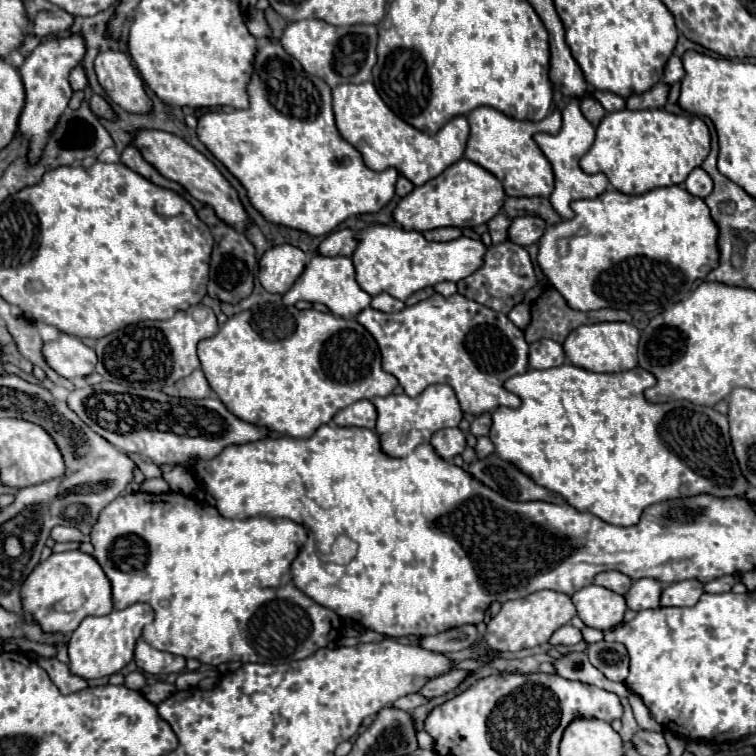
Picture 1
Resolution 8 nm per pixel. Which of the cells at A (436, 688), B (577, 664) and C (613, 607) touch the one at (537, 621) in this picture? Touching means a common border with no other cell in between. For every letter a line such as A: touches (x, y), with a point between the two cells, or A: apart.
A: apart
B: apart
C: touches (573, 605)

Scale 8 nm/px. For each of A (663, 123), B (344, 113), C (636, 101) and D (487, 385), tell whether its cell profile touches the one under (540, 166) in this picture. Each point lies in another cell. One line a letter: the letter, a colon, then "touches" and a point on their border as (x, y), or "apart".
A: apart
B: touches (468, 135)
C: apart
D: apart

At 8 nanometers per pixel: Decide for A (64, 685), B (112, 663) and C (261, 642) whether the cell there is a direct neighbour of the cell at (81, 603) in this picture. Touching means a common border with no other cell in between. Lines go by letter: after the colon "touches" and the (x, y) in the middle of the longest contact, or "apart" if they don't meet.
A: apart
B: touches (89, 616)
C: touches (106, 578)

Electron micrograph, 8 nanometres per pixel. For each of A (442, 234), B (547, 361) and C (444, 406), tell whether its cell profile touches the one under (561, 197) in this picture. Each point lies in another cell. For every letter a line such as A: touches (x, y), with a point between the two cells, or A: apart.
A: apart
B: apart
C: apart

